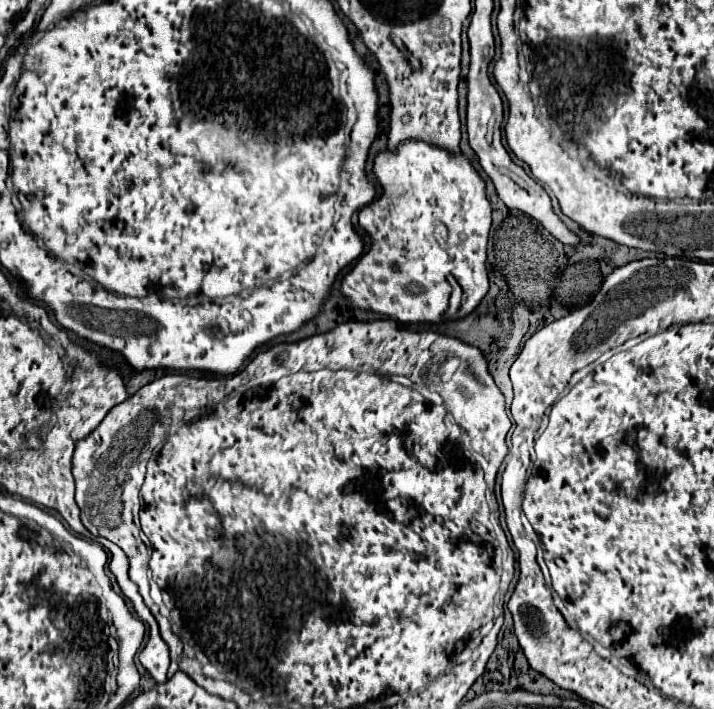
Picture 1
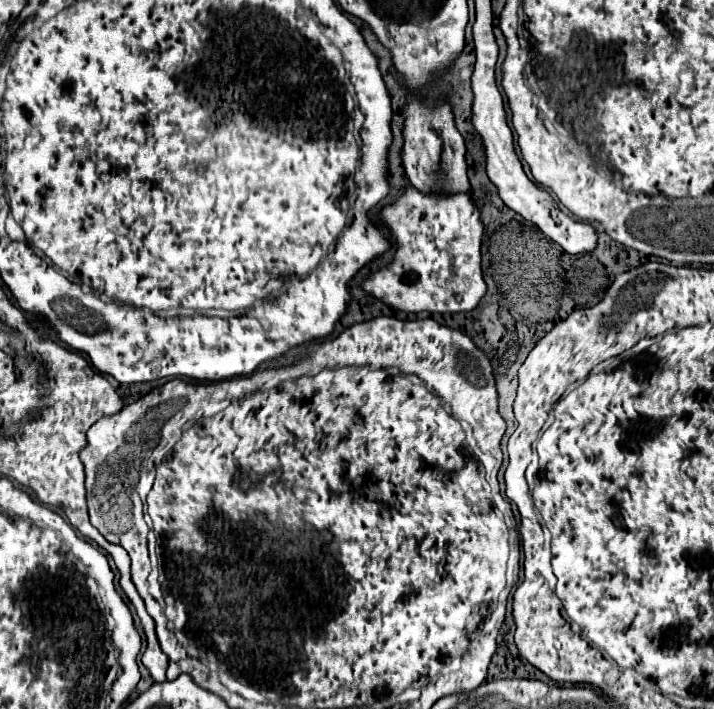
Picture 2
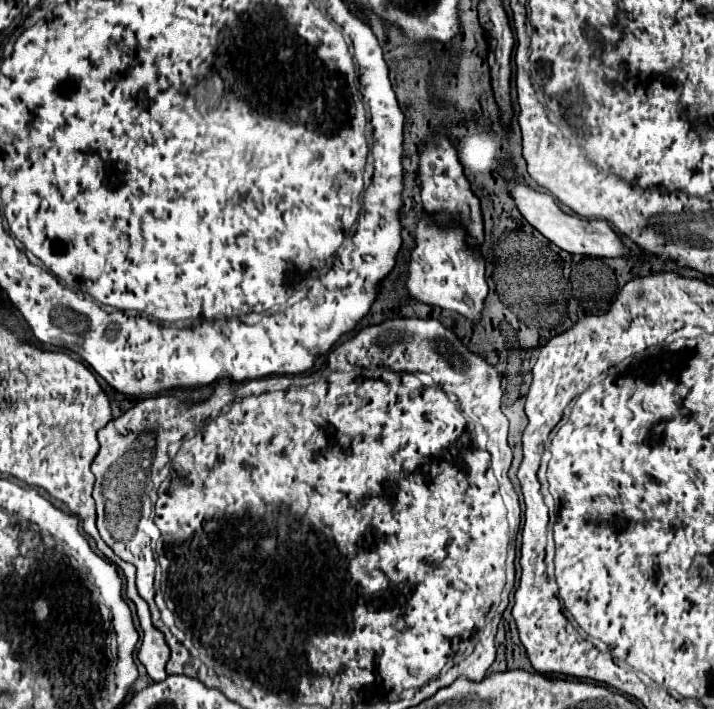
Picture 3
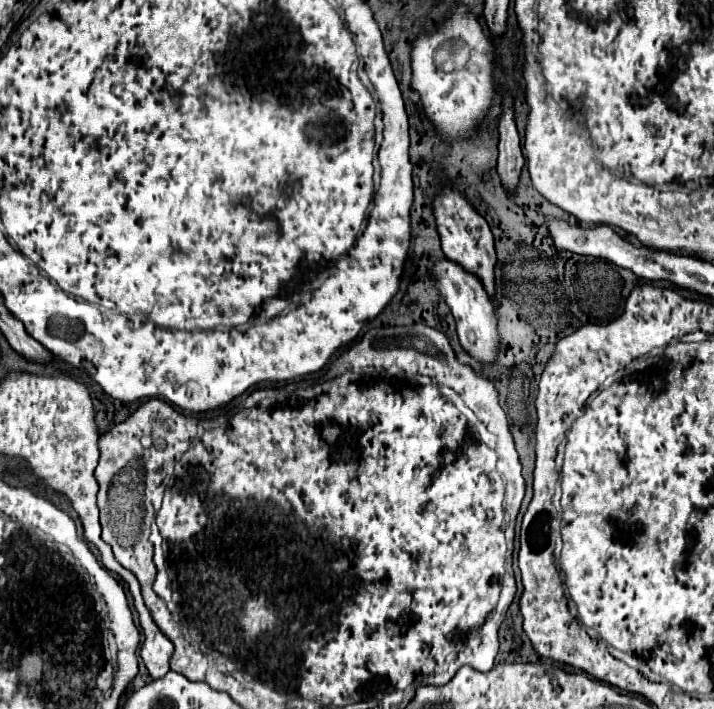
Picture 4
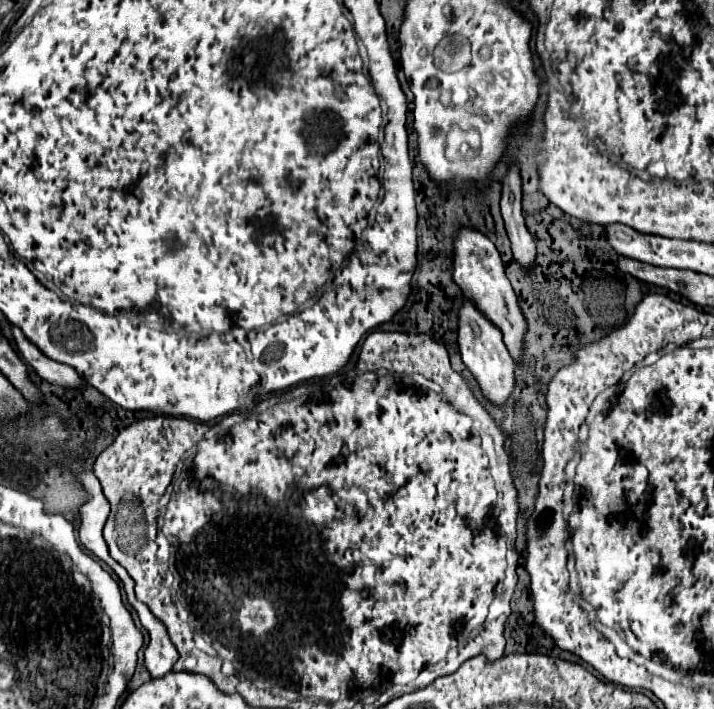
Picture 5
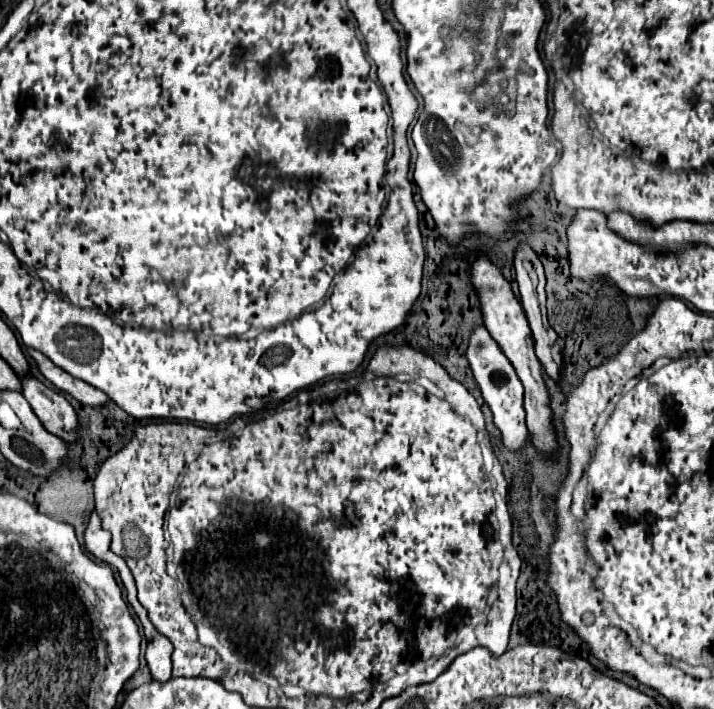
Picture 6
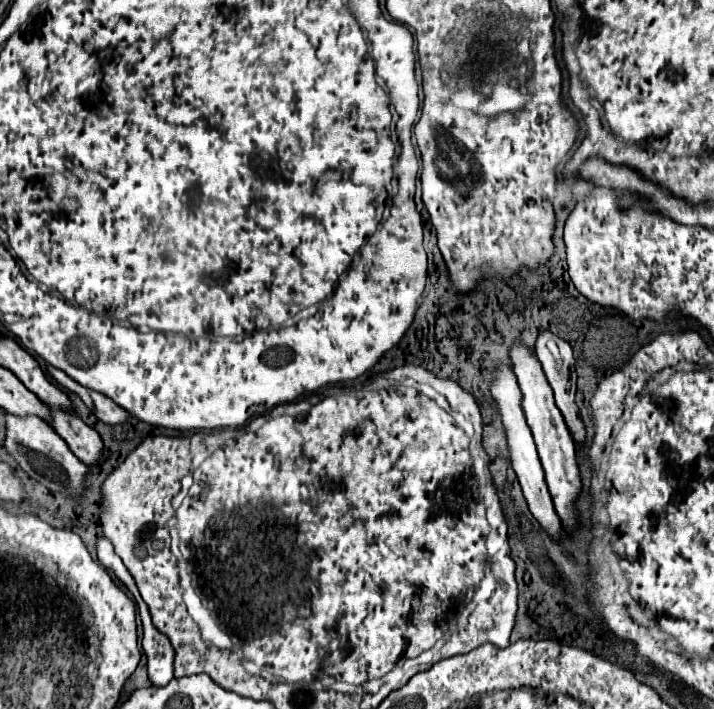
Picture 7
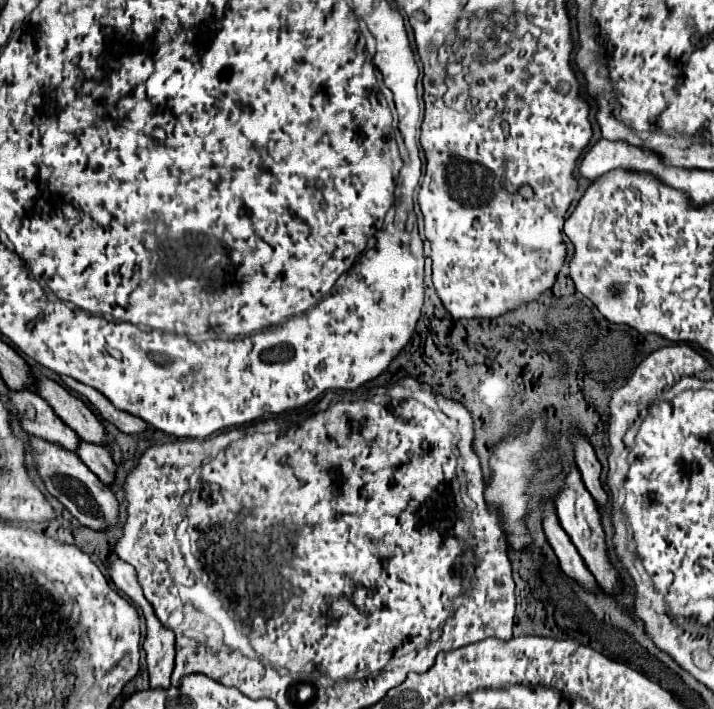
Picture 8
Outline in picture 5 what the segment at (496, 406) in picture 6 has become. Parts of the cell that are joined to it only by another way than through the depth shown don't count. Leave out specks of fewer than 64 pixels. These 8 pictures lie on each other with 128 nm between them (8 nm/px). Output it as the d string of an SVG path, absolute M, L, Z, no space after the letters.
M466 300L464 308L460 308L460 330L458 330L457 342L460 346L462 360L468 366L468 370L474 374L474 378L478 380L484 398L490 400L494 406L504 408L516 386L516 378L514 378L516 362L508 354L508 350L502 342L500 330L496 326L492 326L484 318L484 314L480 310L476 310L476 306L470 300Z

